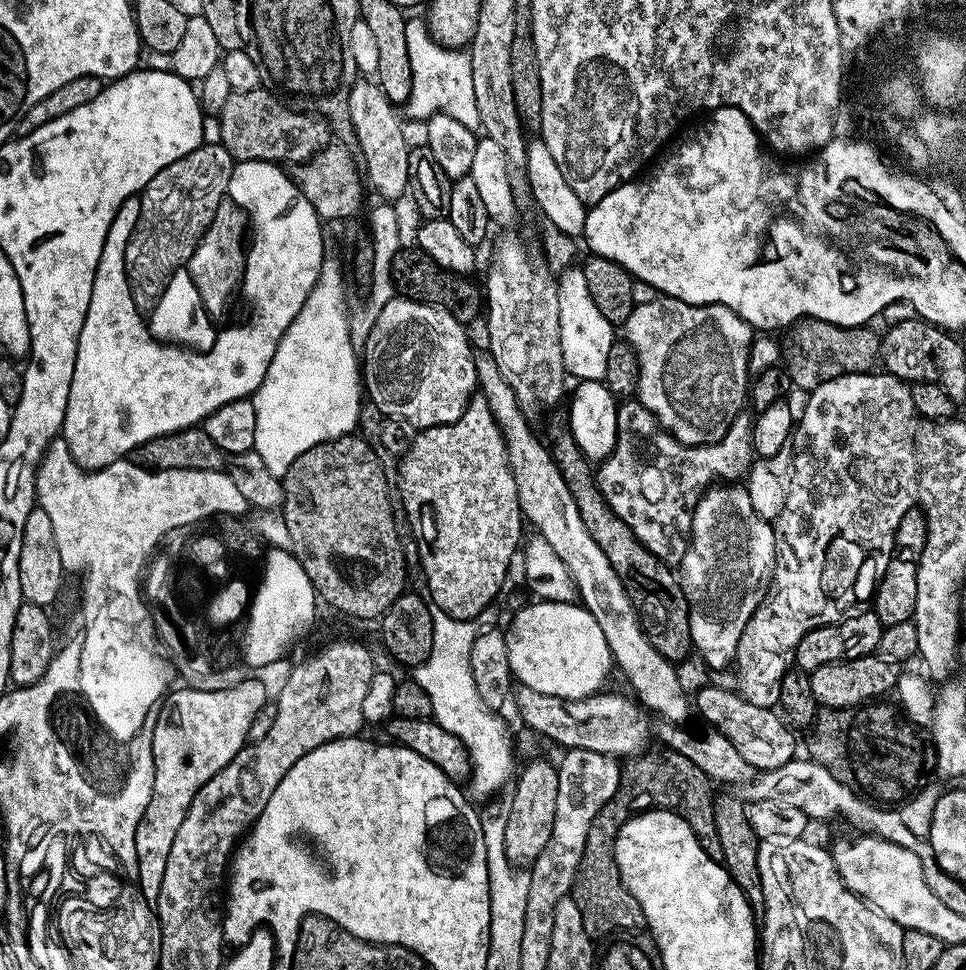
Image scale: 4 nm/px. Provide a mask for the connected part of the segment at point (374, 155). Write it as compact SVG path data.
M360 78L353 84L348 99L348 119L350 129L356 135L355 147L360 147L362 168L366 173L367 183L380 195L384 202L396 202L400 195L410 188L408 178L408 149L410 141L404 137L404 128L396 117L397 109L386 98L379 83L372 78Z

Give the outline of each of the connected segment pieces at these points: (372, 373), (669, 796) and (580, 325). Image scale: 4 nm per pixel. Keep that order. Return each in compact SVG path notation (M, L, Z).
M394 298L390 302L386 302L386 306L382 306L382 310L374 322L374 330L370 330L362 349L362 388L367 399L378 408L384 418L406 419L407 422L416 425L417 429L420 430L436 428L440 424L452 424L458 418L462 418L462 414L468 409L469 400L472 399L478 388L476 383L477 357L472 356L472 348L468 345L468 336L464 332L467 332L465 325L461 324L449 312L445 312L443 308L436 307L435 304L420 304L416 300L407 298Z
M660 746L657 752L652 751L645 750L639 756L630 756L623 761L620 785L614 798L610 798L610 802L598 810L594 822L590 822L590 834L586 834L582 862L570 896L576 901L578 910L582 910L582 926L586 934L593 938L636 934L645 927L644 911L638 906L634 894L630 894L622 882L616 861L616 836L631 816L649 810L676 812L688 823L690 830L694 830L710 858L718 861L723 858L721 839L718 838L714 820L713 781L702 770L698 770L690 758L673 752L667 746Z
M569 267L559 277L556 289L565 373L569 377L576 376L577 381L603 380L606 374L606 358L610 358L610 346L614 342L614 326L606 318L602 318L598 306L594 306L594 298L590 298L590 290L586 286L583 267Z

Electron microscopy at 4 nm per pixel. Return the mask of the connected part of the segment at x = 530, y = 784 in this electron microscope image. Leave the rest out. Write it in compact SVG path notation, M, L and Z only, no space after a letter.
M532 758L527 761L525 768L519 769L515 777L514 785L516 789L512 792L512 801L506 807L506 854L509 860L517 866L530 866L546 850L546 842L550 842L550 830L554 830L554 810L558 810L558 774L556 773L557 765L548 760L536 760Z

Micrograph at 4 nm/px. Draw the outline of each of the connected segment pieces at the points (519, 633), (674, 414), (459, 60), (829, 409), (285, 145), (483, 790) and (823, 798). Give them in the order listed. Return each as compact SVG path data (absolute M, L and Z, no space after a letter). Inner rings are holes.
M537 599L516 610L511 618L512 625L504 632L506 658L510 658L510 670L520 684L563 700L584 700L605 687L604 679L614 668L612 651L602 626L583 604Z
M660 294L657 295L655 300L636 305L636 307L632 309L630 318L622 325L622 332L627 339L628 345L638 354L638 362L640 363L638 399L641 404L646 406L646 410L650 410L650 414L654 414L654 418L658 418L660 425L682 445L713 444L723 439L732 424L732 420L743 413L746 408L748 389L750 387L748 355L752 349L754 329L751 328L741 316L734 314L734 310L730 310L725 304L687 304L673 296Z
M423 19L408 20L406 26L406 46L410 50L410 70L412 71L412 89L406 105L408 116L412 120L426 122L431 116L445 112L447 116L458 118L458 122L476 130L480 128L478 102L474 100L474 74L472 57L467 51L445 48L428 33L427 23Z
M873 370L822 382L822 386L811 389L807 396L804 413L801 416L799 413L798 423L795 425L790 441L792 448L790 494L786 494L786 506L782 506L782 514L778 514L774 522L776 564L772 567L772 583L768 585L764 600L758 606L758 610L754 610L750 622L746 622L746 630L742 630L742 638L738 638L738 650L734 661L736 680L740 683L738 685L740 695L754 706L770 709L775 709L780 704L783 676L793 667L796 647L805 634L815 628L825 628L828 624L840 623L857 607L856 603L860 603L860 606L867 605L876 595L876 586L886 574L886 566L891 562L892 553L896 550L898 522L902 522L902 518L911 508L917 507L919 460L916 457L916 431L918 420L909 385L887 370Z
M263 86L245 92L232 91L222 106L218 121L219 143L223 144L236 162L271 160L281 166L304 164L333 139L329 121L317 118L311 112L289 108L281 97Z
M438 607L432 608L432 621L434 622L434 646L426 662L415 665L414 679L418 682L418 686L422 686L422 690L426 690L426 694L430 694L430 706L435 723L440 724L442 730L454 734L454 738L458 738L468 752L470 775L466 780L466 788L471 799L476 802L488 800L508 779L508 783L513 779L514 740L510 732L508 736L508 724L500 717L501 713L488 708L486 702L478 698L478 690L474 687L474 674L470 674L470 646L474 646L474 638L482 628L476 620L454 620Z
M794 758L790 763L784 763L780 768L770 768L761 771L755 778L743 785L742 793L745 801L782 800L790 806L797 807L810 820L828 820L842 816L859 831L869 835L878 835L881 839L896 840L898 834L912 833L912 836L923 837L930 831L932 807L938 794L933 788L925 785L909 801L895 808L875 805L864 797L857 795L848 786L834 778L824 766L819 766L810 758Z

